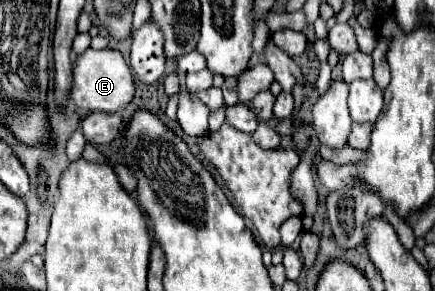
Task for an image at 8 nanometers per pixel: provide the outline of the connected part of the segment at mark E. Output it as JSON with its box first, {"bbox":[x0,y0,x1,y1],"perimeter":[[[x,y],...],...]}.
{"bbox":[69,49,135,113],"perimeter":[[[87,49],[81,55],[77,55],[73,63],[73,83],[71,83],[71,93],[69,97],[73,103],[83,109],[83,111],[105,111],[105,113],[115,113],[127,103],[131,103],[135,93],[133,87],[133,75],[131,69],[127,67],[123,55],[117,49]]]}

